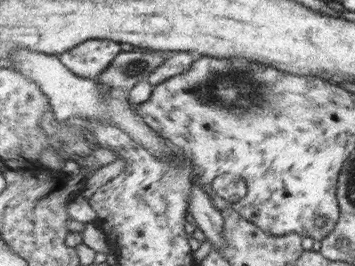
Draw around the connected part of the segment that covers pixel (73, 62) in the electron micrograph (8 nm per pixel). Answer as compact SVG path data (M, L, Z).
M91 39L71 51L59 54L59 60L79 76L97 79L120 54L121 43L114 40Z

